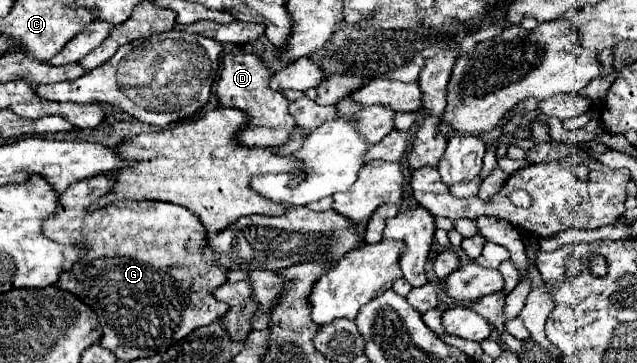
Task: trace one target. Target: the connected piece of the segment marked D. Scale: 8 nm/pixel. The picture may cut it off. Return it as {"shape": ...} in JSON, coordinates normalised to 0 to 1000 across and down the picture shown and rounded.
{"shape":[[[355,149],[349,165],[349,198],[339,237],[339,259],[345,292],[377,298],[392,314],[392,342],[383,364],[377,364],[377,397],[389,402],[443,402],[455,380],[458,358],[465,353],[465,331],[452,309],[455,275],[424,242],[424,215],[430,198],[405,149]]]}

